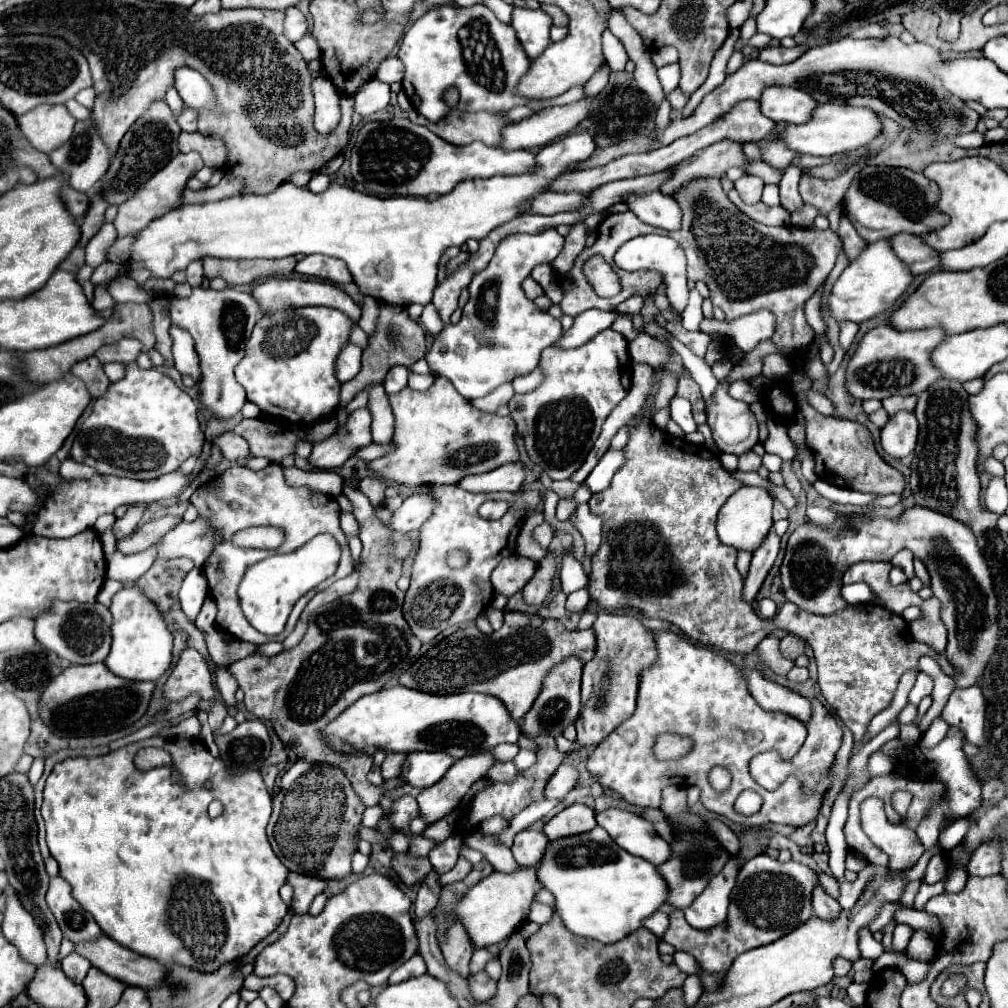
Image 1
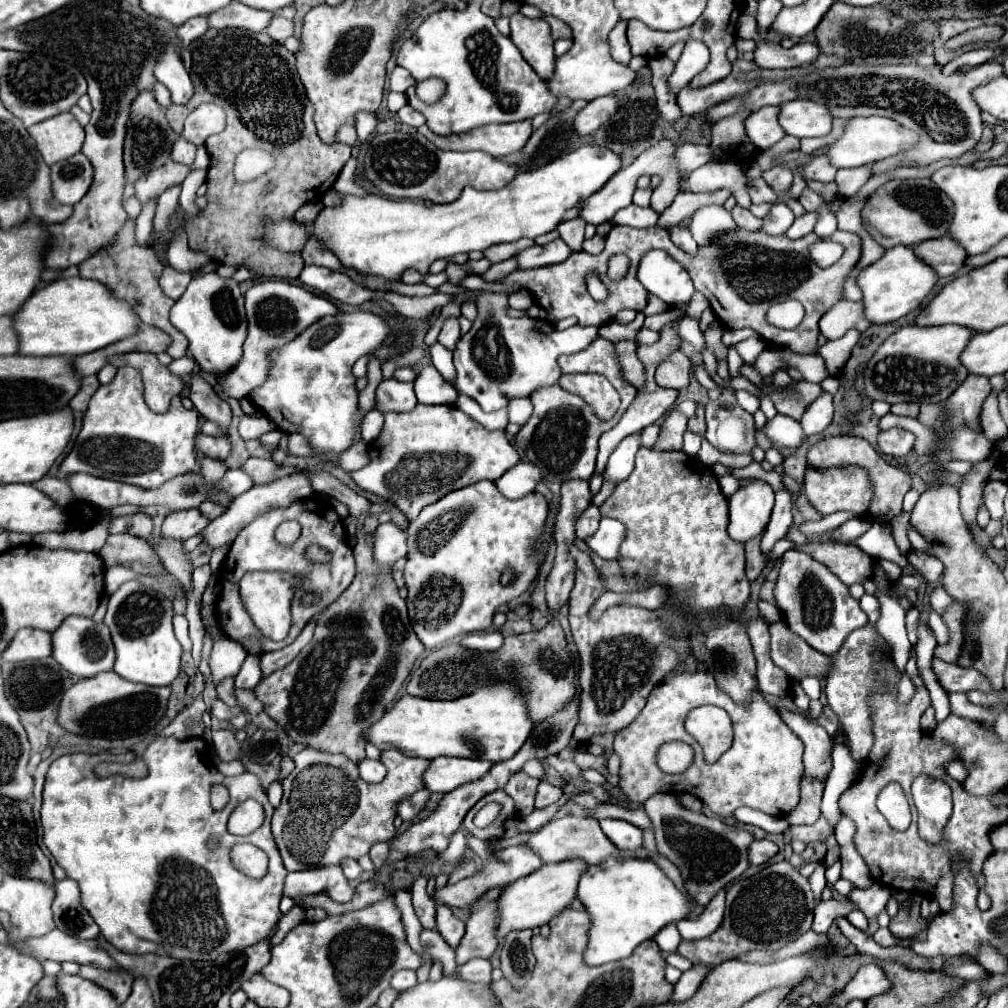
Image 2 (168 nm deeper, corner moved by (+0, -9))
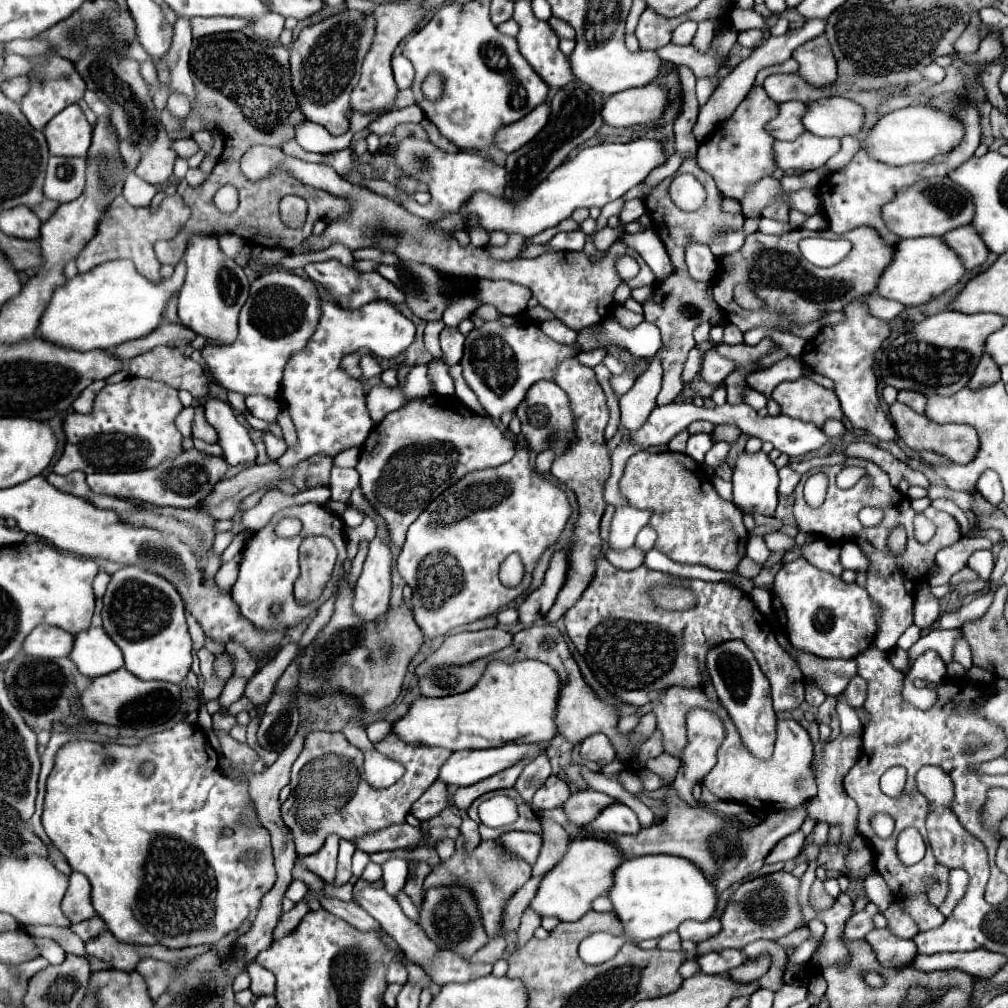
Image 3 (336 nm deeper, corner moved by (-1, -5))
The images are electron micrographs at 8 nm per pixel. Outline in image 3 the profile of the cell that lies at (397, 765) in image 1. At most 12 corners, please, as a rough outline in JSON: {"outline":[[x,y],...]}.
{"outline":[[314,731],[292,767],[282,819],[298,855],[330,833],[404,823],[452,755],[388,733],[406,767],[372,789],[342,733]]}

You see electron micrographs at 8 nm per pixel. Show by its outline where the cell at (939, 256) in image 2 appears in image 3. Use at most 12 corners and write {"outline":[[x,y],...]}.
{"outline":[[972,225],[946,233],[944,239],[970,269],[990,251]]}

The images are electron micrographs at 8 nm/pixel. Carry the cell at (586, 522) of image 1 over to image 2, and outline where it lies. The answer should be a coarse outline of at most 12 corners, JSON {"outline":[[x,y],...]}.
{"outline":[[601,519],[585,543],[601,559],[617,559],[625,527]]}

